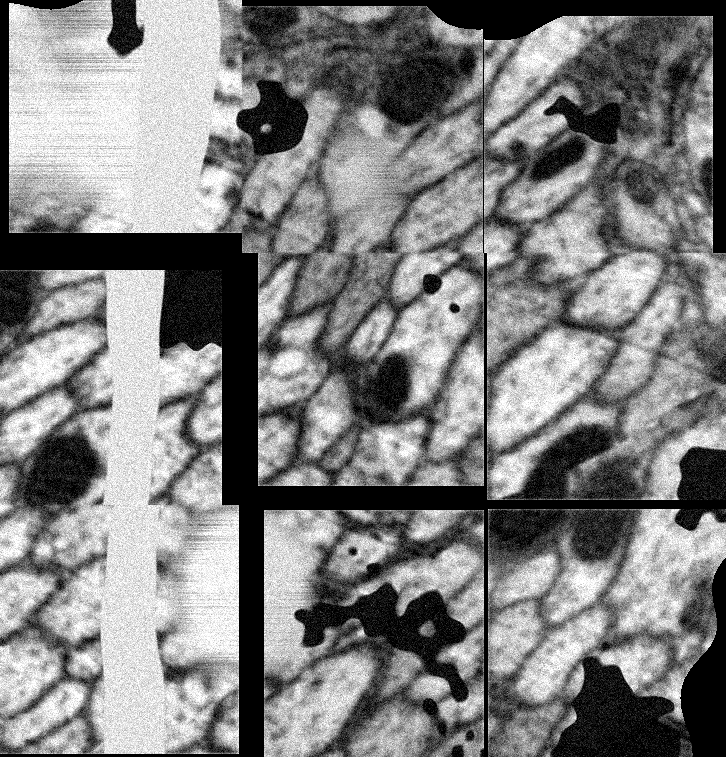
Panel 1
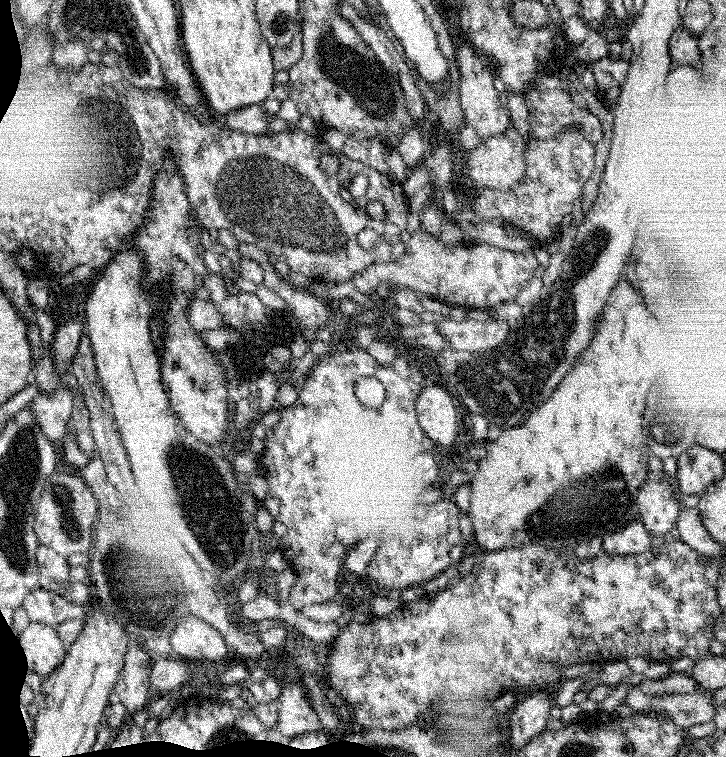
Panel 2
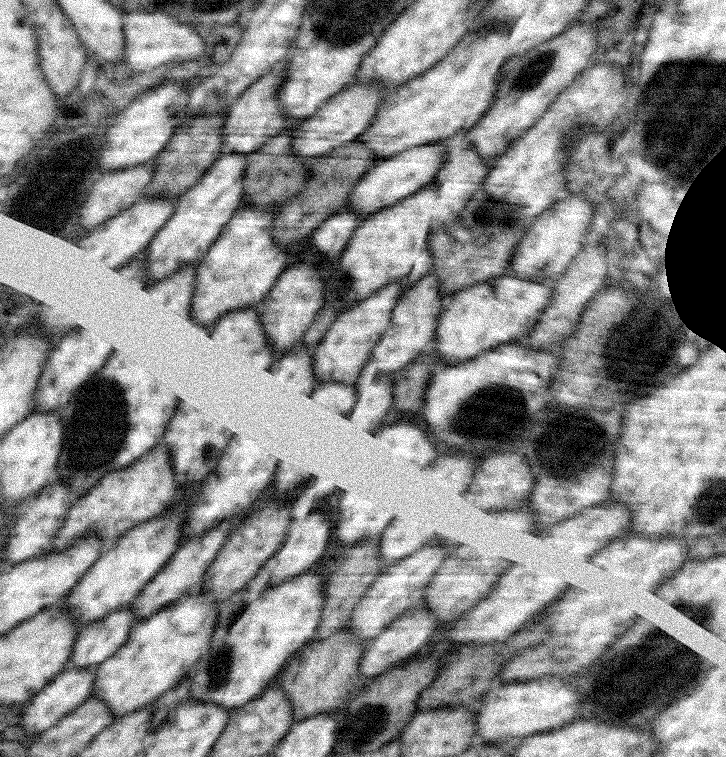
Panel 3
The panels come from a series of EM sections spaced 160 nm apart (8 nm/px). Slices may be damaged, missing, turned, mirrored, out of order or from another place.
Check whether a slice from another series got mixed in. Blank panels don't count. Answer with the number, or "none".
2

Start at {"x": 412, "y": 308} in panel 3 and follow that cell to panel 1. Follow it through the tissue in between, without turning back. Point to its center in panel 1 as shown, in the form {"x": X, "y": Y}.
{"x": 464, "y": 408}

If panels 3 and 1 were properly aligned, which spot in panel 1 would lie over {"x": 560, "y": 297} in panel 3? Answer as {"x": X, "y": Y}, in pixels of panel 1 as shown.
{"x": 665, "y": 315}

